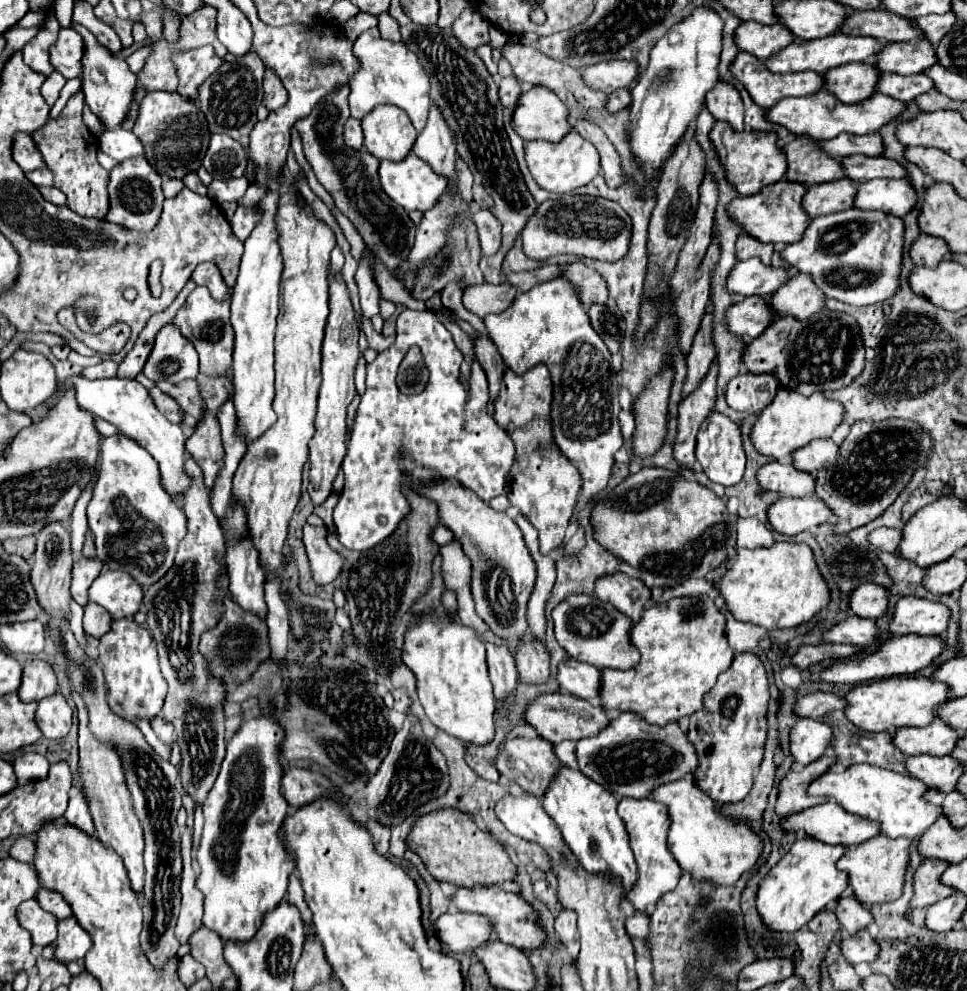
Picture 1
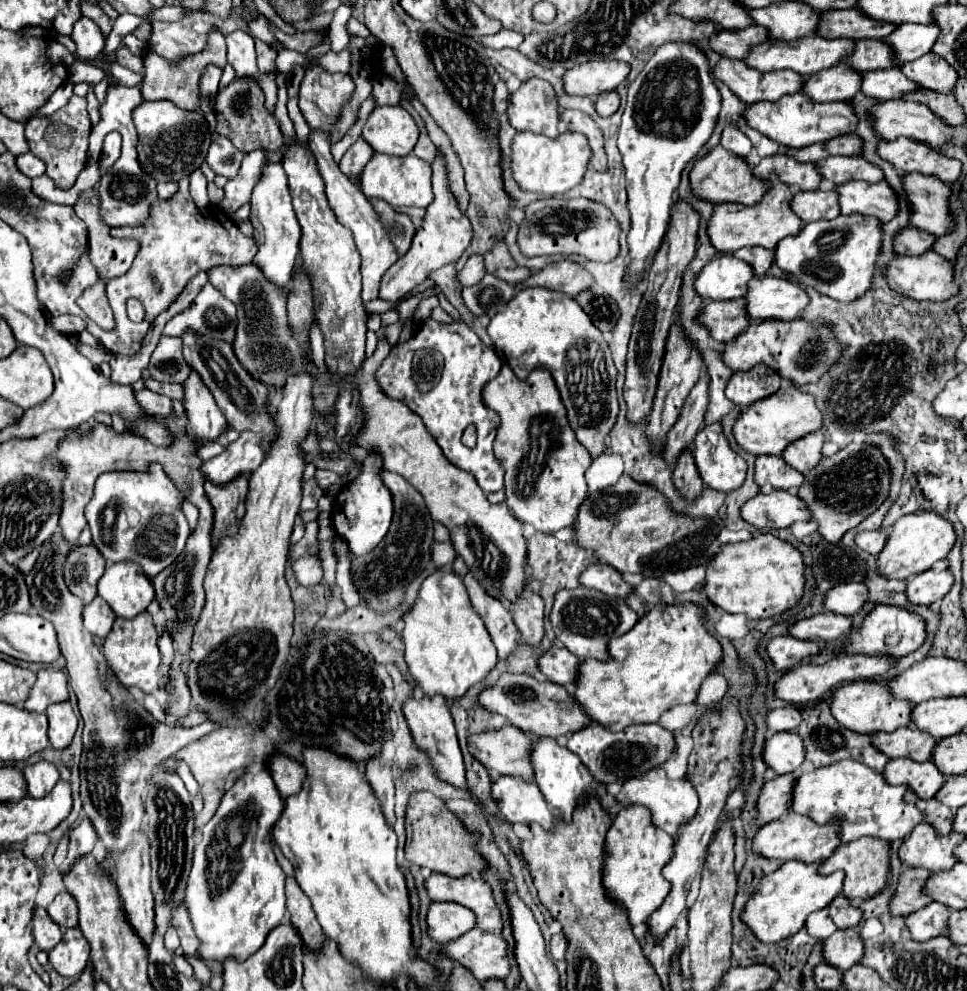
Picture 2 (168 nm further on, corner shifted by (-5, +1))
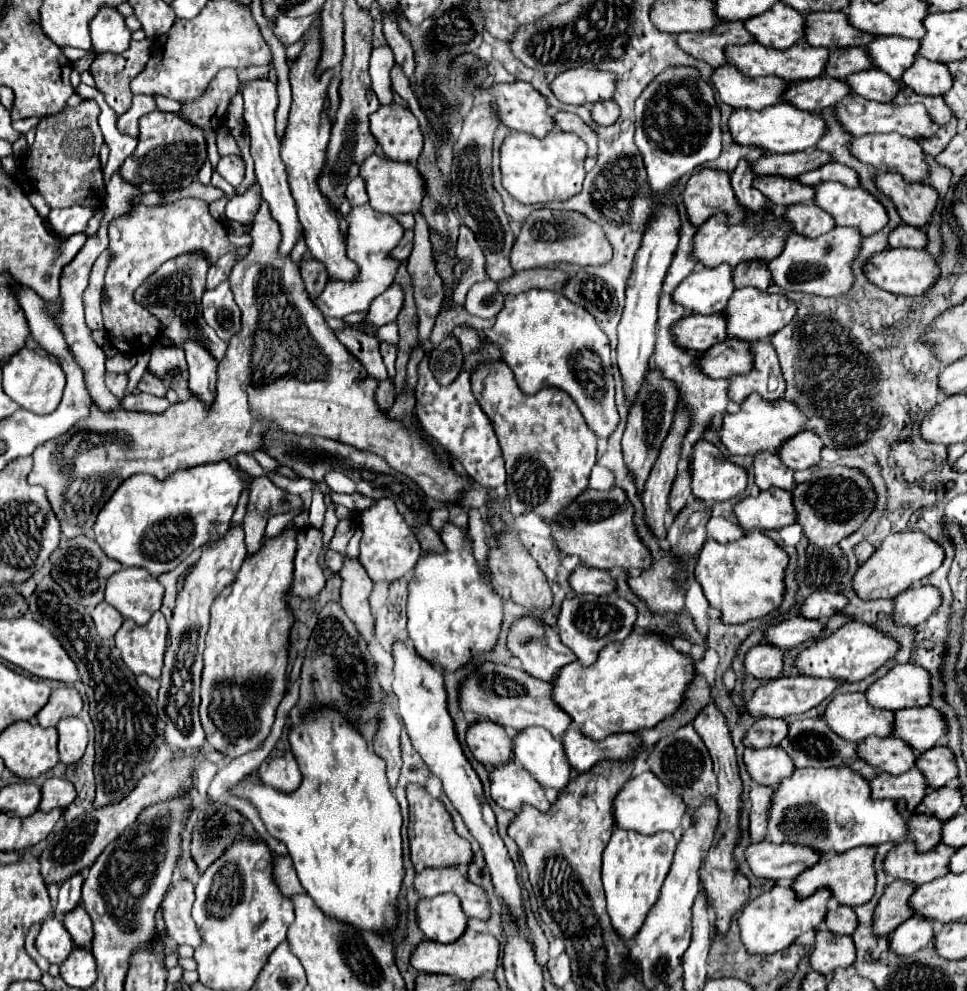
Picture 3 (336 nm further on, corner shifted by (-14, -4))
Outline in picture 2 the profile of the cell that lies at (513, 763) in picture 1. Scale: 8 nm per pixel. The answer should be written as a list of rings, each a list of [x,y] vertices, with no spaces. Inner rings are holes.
[[[504,725],[468,737],[468,751],[488,771],[498,775],[514,775],[530,781],[534,777],[530,765],[530,749],[534,739],[526,737],[516,727]]]

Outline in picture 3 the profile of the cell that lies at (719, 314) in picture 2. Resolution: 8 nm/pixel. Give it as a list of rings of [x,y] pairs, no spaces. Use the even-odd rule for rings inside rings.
[[[691,314],[679,320],[679,324],[675,324],[673,334],[679,346],[695,354],[701,354],[711,346],[723,342],[723,338],[727,338],[727,320],[723,314],[719,316]]]

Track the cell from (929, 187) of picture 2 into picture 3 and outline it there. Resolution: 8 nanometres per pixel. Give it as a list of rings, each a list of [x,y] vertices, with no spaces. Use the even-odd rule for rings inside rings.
[[[877,174],[875,184],[897,206],[899,216],[909,226],[927,226],[939,200],[939,192],[931,184],[911,184],[899,174]]]

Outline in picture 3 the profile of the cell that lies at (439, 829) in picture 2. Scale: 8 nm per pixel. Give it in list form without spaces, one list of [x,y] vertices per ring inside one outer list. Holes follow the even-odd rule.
[[[409,784],[409,844],[411,844],[411,860],[413,864],[421,864],[425,868],[449,868],[449,866],[469,866],[473,862],[471,846],[465,838],[461,838],[455,828],[449,812],[443,802],[431,798],[421,786]]]

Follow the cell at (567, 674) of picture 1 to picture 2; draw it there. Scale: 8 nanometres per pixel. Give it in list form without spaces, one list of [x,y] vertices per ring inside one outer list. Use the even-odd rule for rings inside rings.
[[[550,647],[540,659],[538,659],[538,669],[542,675],[546,675],[548,681],[554,681],[558,685],[572,685],[578,677],[578,659],[566,647]]]

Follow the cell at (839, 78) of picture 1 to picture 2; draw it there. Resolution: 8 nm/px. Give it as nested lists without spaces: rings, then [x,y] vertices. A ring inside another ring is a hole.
[[[838,63],[830,69],[810,75],[802,85],[802,93],[818,103],[850,101],[860,91],[860,83],[862,79],[852,67]]]

